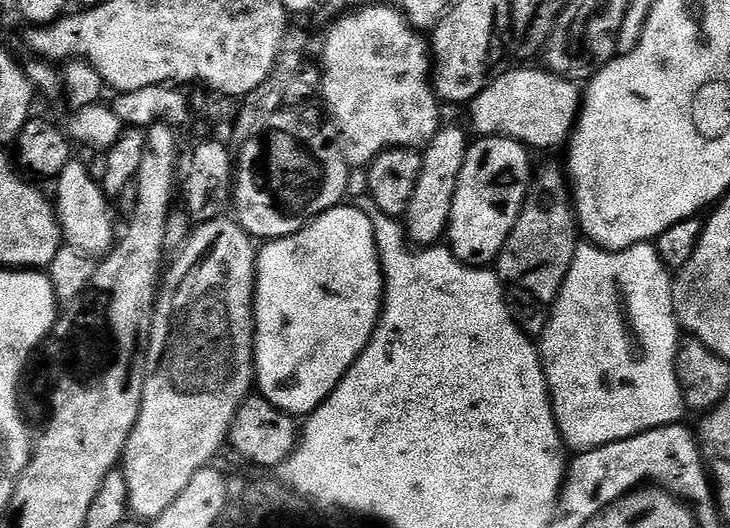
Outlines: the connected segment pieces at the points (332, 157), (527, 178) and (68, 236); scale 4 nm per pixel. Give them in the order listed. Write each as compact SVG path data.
M301 106L280 109L266 122L262 134L241 143L240 156L234 160L234 220L256 242L281 240L284 236L298 234L308 221L321 216L326 210L337 207L348 192L350 169L338 143L336 125L323 107Z
M486 136L477 139L475 143L471 145L466 154L466 162L462 166L462 174L458 178L458 190L454 194L454 206L452 207L452 218L448 225L448 231L446 233L447 247L451 248L453 254L458 257L460 261L469 266L488 266L495 261L499 256L502 246L506 242L506 238L510 234L510 230L514 226L514 222L518 218L518 214L522 210L524 205L524 199L528 197L528 190L532 183L534 175L534 164L528 161L530 156L529 149L525 148L523 144L519 144L516 140L508 140L505 136Z
M74 158L66 166L66 170L62 170L62 174L55 177L54 184L56 222L60 225L63 243L93 258L107 256L117 243L118 224L116 228L116 220L112 217L113 201L104 193L101 181L90 178L83 159Z

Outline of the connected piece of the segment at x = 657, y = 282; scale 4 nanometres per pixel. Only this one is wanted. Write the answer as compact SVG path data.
M591 242L581 243L577 247L574 258L570 262L570 270L560 287L556 305L548 316L544 335L538 340L540 358L544 361L548 393L552 399L552 413L556 419L560 437L564 439L565 445L571 451L573 448L573 453L589 452L607 444L622 442L626 438L634 438L643 432L649 432L655 428L664 428L667 424L675 424L685 419L683 417L686 415L684 399L682 398L680 383L676 377L676 350L682 343L682 329L676 323L676 311L672 297L673 279L673 273L658 258L656 249L651 243L635 244L620 252L610 252L607 248L597 248Z

